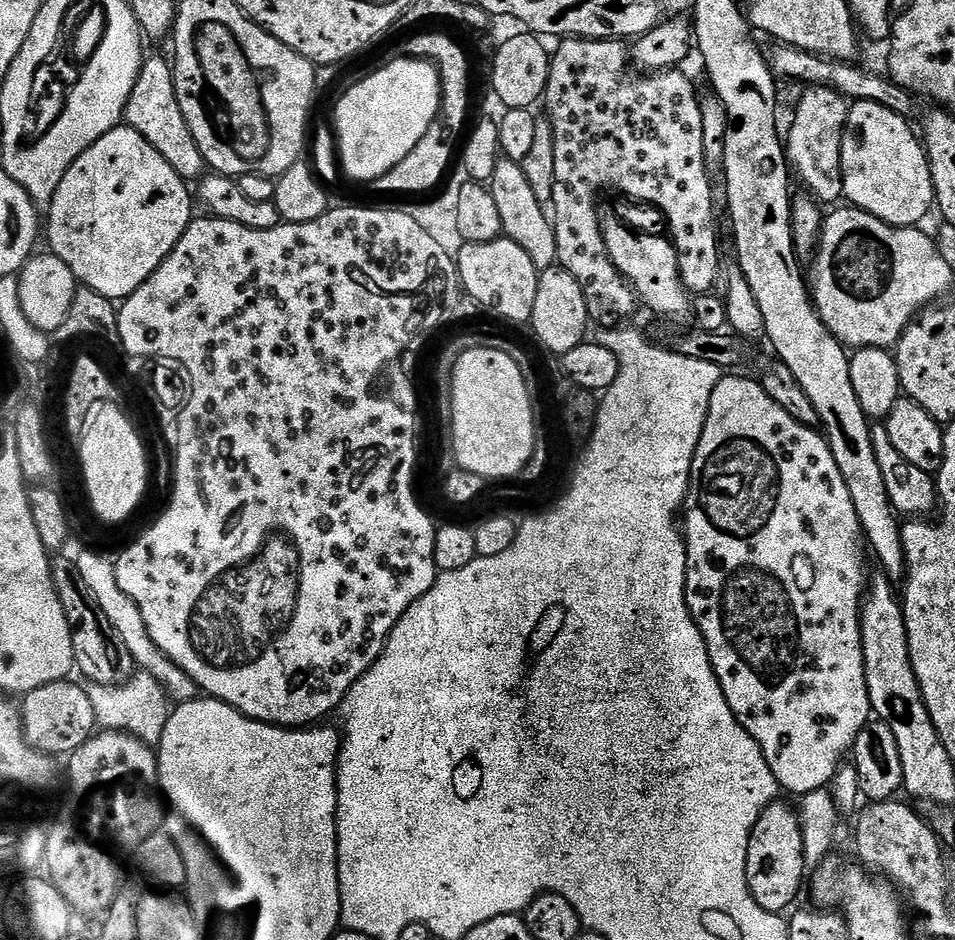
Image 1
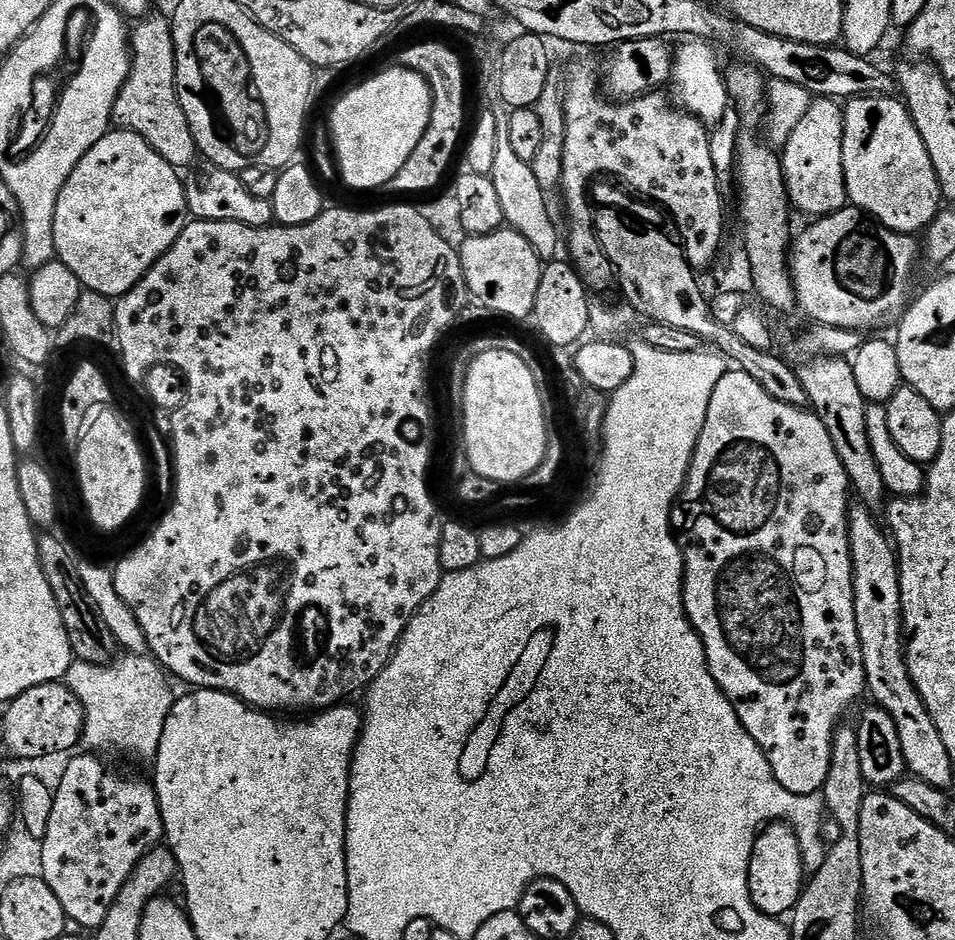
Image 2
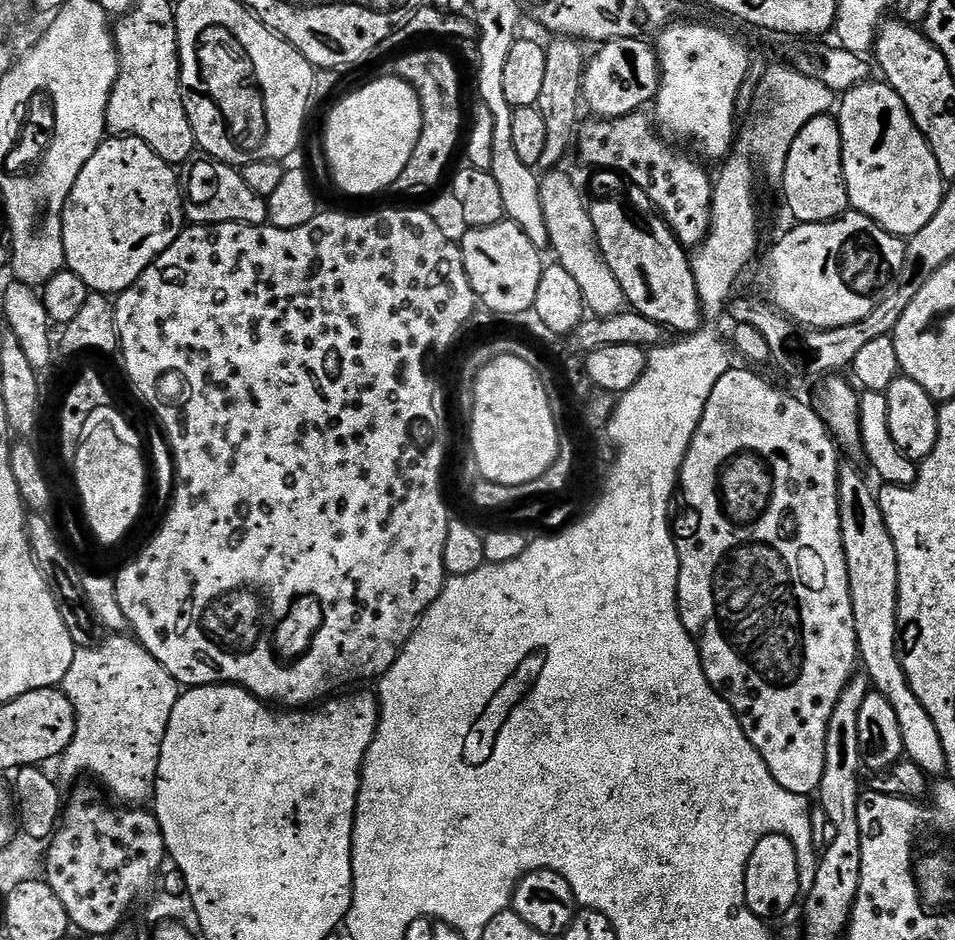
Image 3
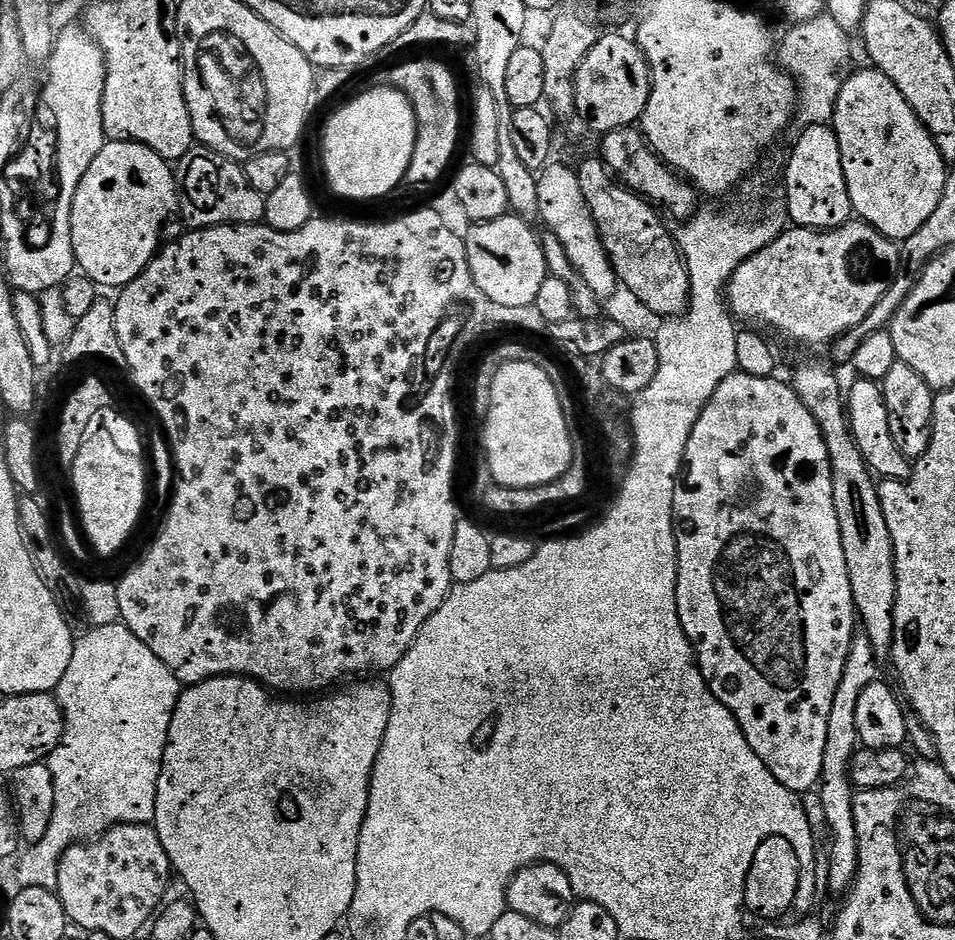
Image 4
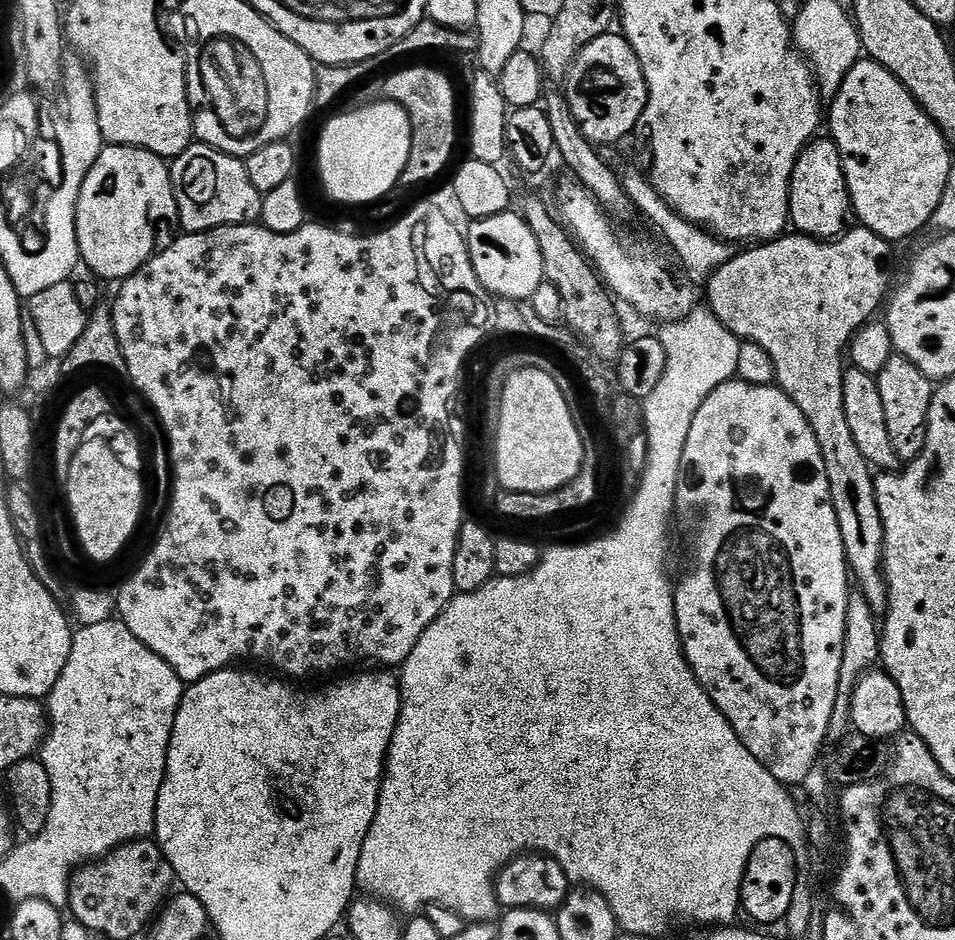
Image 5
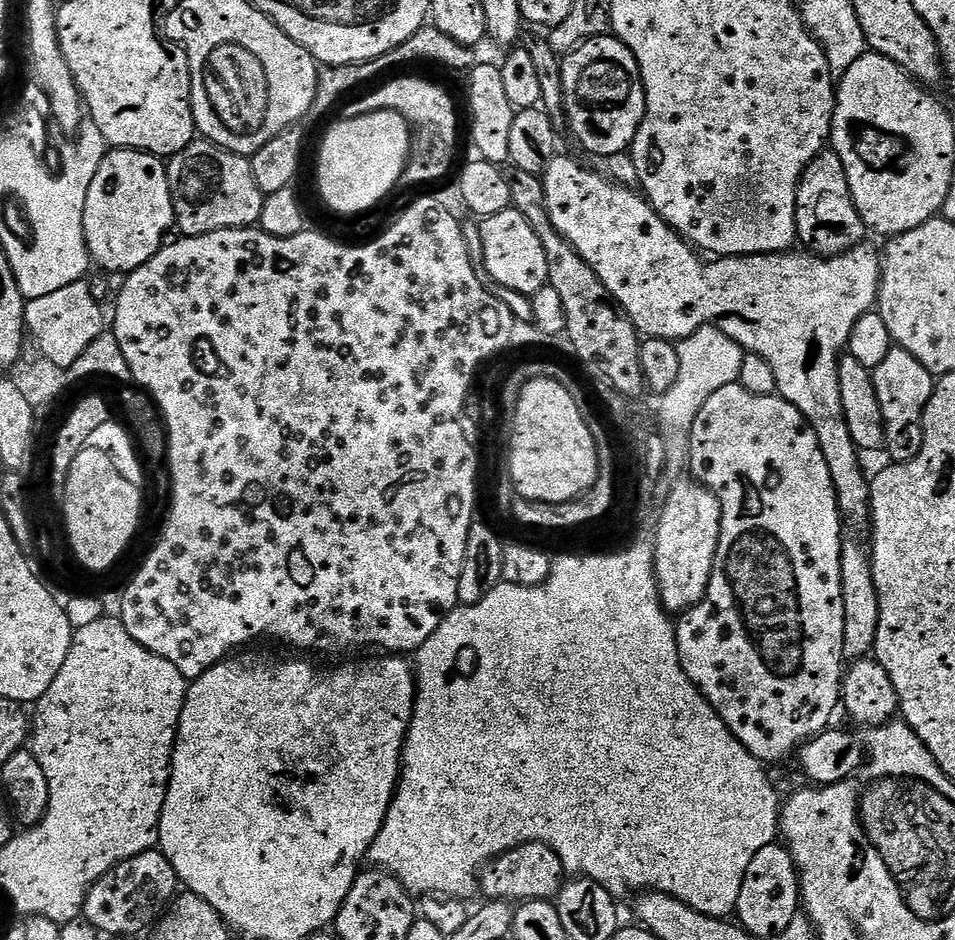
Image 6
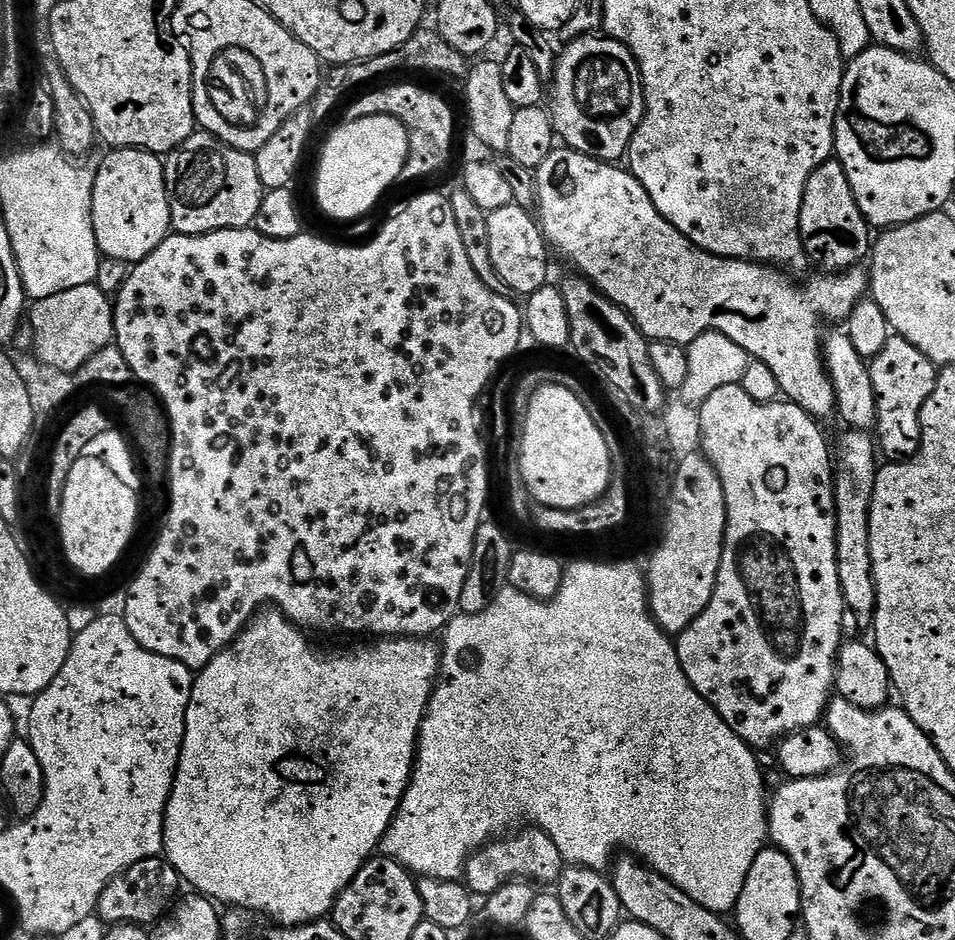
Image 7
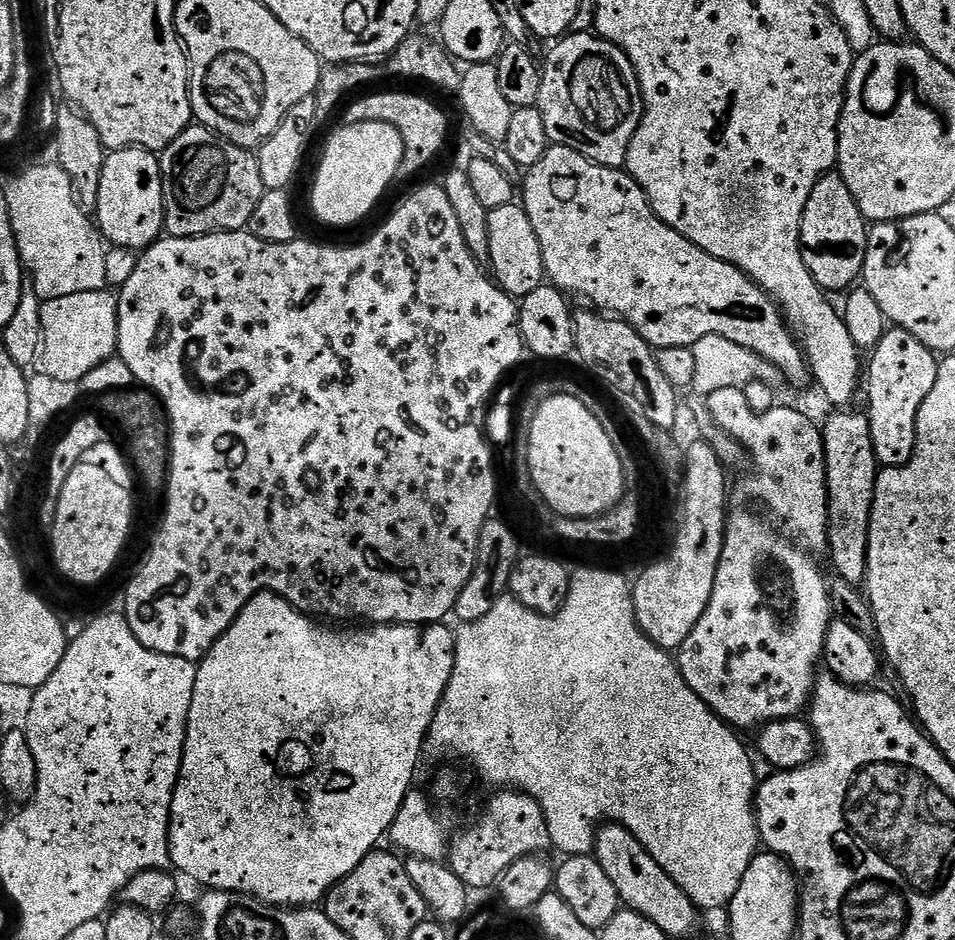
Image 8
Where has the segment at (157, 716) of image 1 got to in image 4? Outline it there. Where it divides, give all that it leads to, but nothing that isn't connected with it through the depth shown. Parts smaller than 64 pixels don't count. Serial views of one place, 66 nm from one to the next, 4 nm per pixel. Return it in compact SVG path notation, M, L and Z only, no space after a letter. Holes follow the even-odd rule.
M123 622L107 624L106 626L92 626L89 629L89 632L81 640L79 637L73 643L70 666L66 666L66 674L62 674L62 682L58 682L54 693L64 715L62 740L58 742L58 746L49 754L46 761L50 774L54 778L54 814L50 818L50 826L46 829L46 838L42 838L38 843L31 845L27 849L28 853L24 857L22 857L23 855L19 857L19 860L21 859L20 869L19 866L15 869L14 876L16 880L17 878L20 879L18 882L20 888L55 889L58 882L58 862L64 851L71 848L73 844L87 842L101 836L103 832L111 830L115 824L152 824L156 819L158 778L162 774L162 762L170 734L170 722L174 718L176 703L182 691L180 679L177 678L175 672L170 670L170 666L166 666L166 662L162 662L162 658L158 658L158 654L154 654L154 650L150 650L150 646L146 646L146 642L142 642L142 638L134 635Z

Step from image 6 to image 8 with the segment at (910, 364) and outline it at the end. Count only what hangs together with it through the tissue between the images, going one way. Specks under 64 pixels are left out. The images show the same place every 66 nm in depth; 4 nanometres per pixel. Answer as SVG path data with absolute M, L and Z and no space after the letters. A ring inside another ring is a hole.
M895 326L885 331L884 337L871 349L870 356L872 361L866 364L866 415L870 422L876 462L885 468L906 466L916 445L918 410L922 410L922 402L926 402L930 390L934 390L934 381L938 379L938 356L918 342L914 334Z

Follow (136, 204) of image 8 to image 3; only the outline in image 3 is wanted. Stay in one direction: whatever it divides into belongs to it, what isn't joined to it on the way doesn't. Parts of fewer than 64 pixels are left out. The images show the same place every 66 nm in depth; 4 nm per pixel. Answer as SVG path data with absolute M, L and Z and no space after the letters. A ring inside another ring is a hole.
M137 136L108 138L94 150L90 162L82 166L82 174L78 174L78 182L74 182L74 190L66 198L62 214L64 262L67 271L86 282L89 292L119 294L180 237L185 227L182 180L177 169L158 158Z

